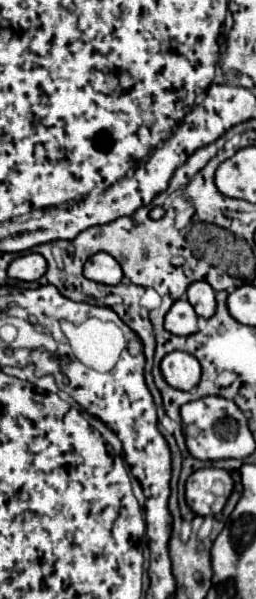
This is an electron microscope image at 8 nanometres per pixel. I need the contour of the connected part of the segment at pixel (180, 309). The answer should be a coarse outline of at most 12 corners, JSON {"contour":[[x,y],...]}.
{"contour":[[179,299],[165,315],[173,335],[193,335],[197,315],[189,301]]}

